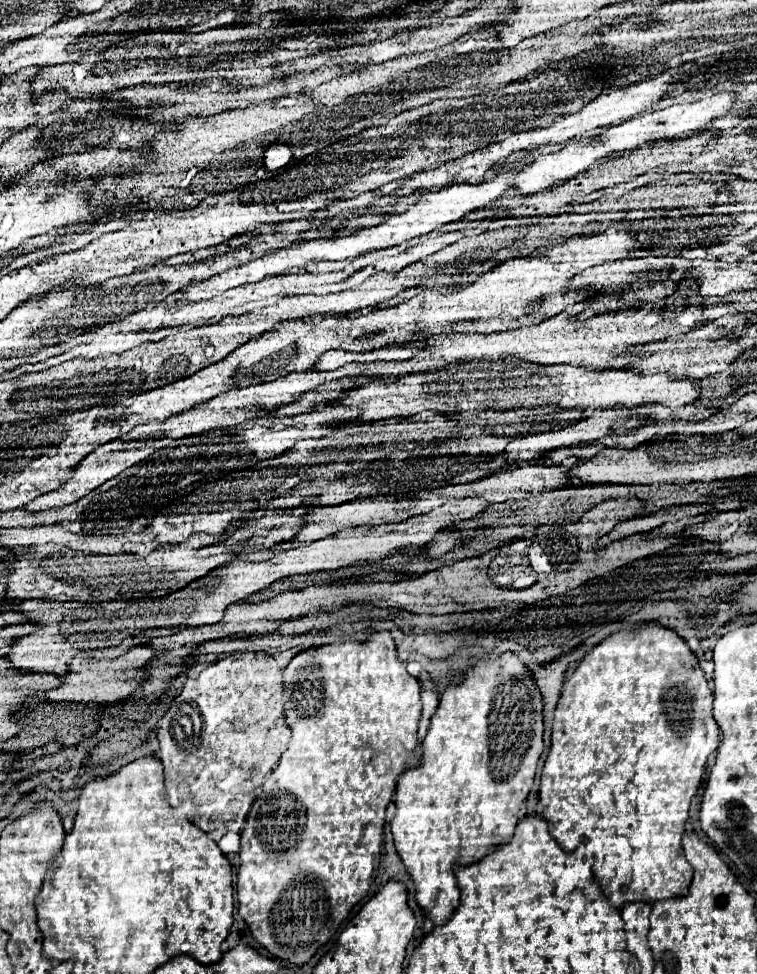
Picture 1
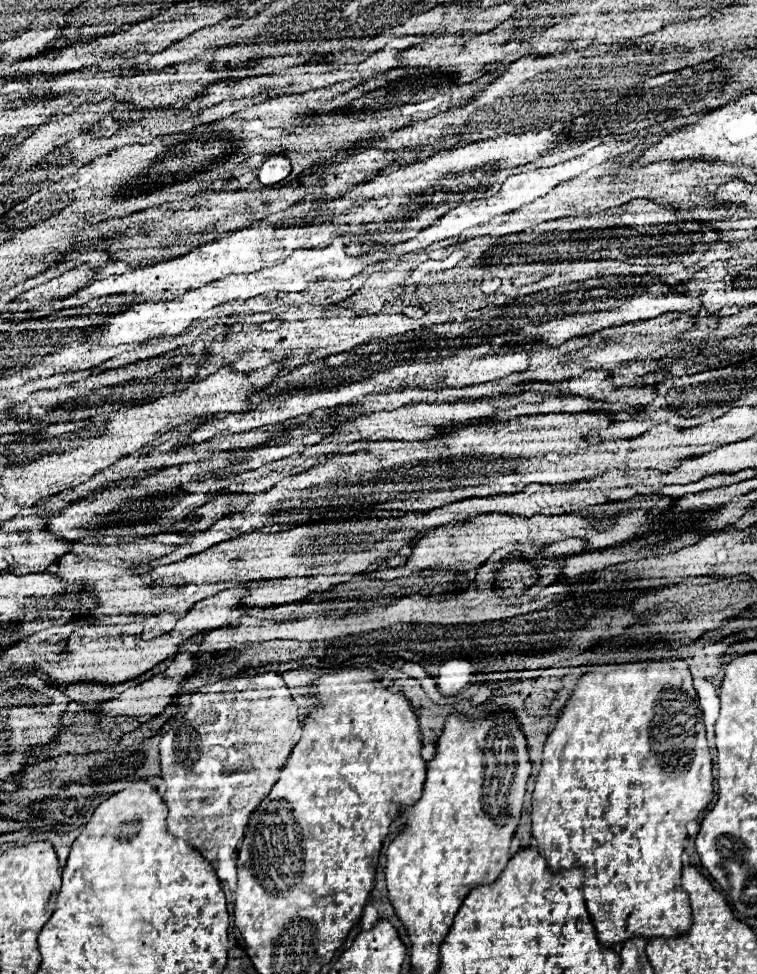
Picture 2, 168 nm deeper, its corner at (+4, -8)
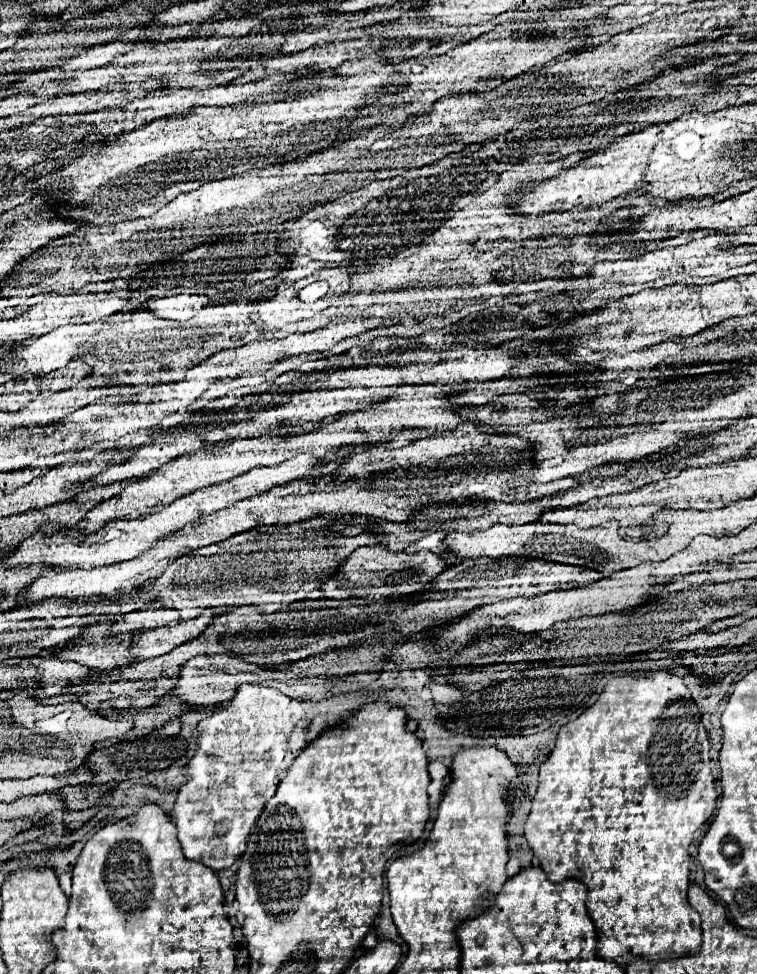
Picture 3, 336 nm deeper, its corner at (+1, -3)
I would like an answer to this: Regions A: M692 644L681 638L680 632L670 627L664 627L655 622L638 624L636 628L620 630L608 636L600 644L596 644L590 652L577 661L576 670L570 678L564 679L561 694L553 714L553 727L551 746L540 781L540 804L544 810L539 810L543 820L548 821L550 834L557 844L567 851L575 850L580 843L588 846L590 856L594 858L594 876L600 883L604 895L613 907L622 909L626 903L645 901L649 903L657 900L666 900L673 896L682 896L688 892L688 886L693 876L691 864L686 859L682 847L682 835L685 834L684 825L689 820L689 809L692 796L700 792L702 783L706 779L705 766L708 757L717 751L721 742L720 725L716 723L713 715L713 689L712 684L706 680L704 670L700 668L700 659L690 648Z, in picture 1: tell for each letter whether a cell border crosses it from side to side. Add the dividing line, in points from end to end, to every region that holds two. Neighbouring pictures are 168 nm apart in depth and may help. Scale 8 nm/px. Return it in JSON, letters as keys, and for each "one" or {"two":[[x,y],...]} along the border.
{"A":"one"}

